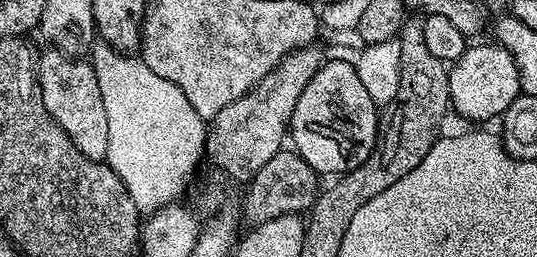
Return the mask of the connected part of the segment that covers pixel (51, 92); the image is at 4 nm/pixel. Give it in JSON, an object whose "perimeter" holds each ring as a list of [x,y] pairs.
{"perimeter":[[[48,47],[45,49],[45,53],[41,57],[39,54],[38,57],[38,80],[42,103],[46,107],[46,111],[50,111],[50,115],[56,120],[58,127],[62,127],[62,131],[66,131],[66,135],[70,135],[74,147],[78,147],[78,151],[82,151],[82,155],[86,155],[86,159],[104,161],[110,147],[110,123],[106,123],[106,107],[102,103],[98,75],[87,60],[69,59],[57,48]]]}

